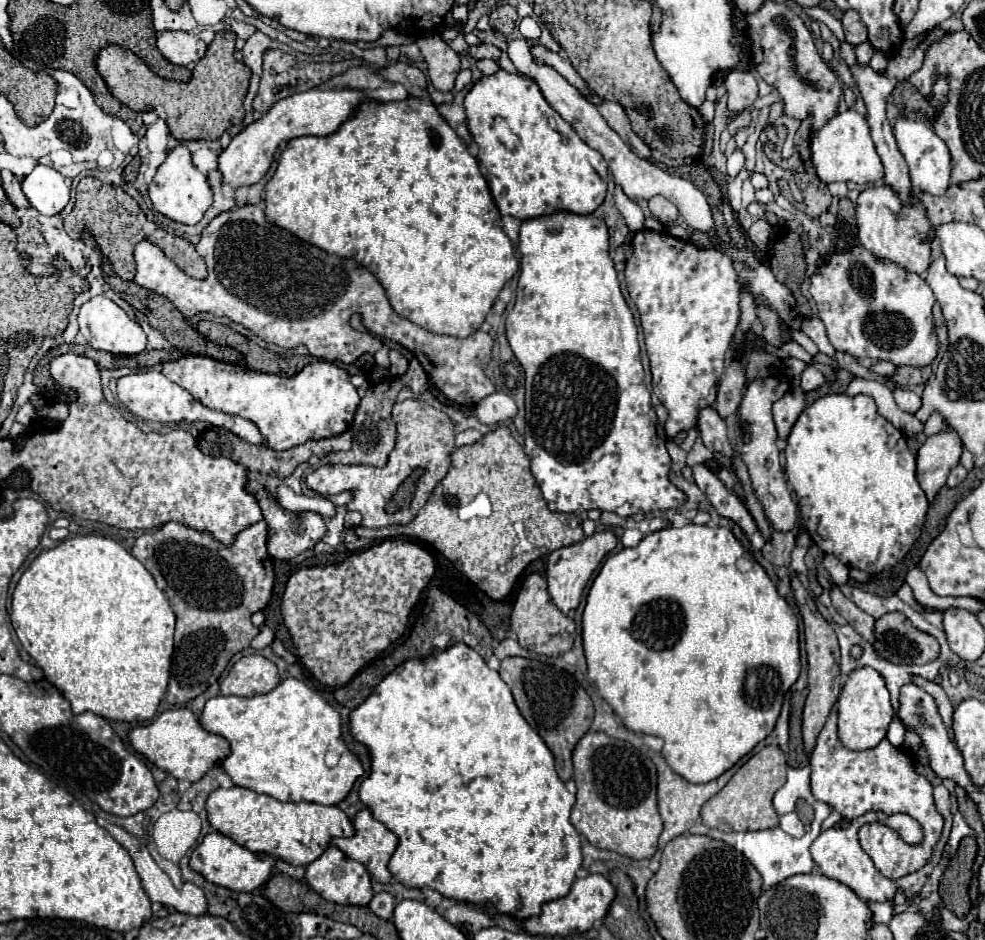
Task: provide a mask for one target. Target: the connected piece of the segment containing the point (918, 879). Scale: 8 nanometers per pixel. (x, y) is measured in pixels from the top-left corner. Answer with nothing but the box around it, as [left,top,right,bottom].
[811,785,951,903]

